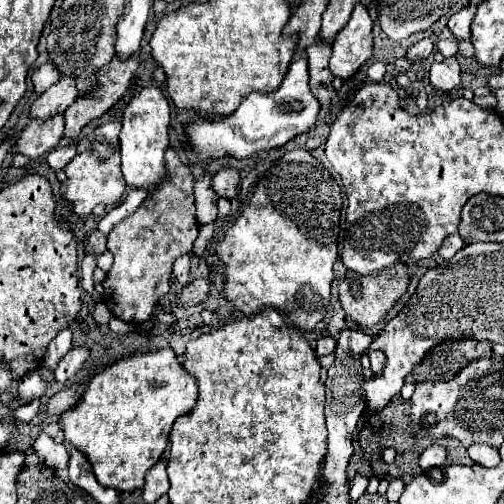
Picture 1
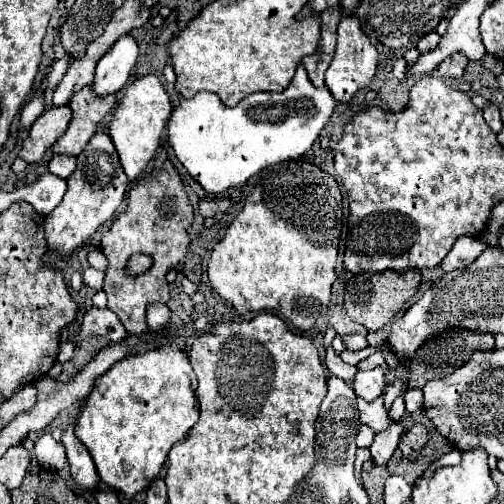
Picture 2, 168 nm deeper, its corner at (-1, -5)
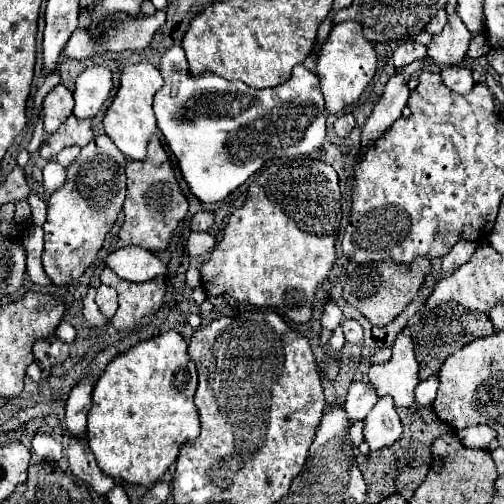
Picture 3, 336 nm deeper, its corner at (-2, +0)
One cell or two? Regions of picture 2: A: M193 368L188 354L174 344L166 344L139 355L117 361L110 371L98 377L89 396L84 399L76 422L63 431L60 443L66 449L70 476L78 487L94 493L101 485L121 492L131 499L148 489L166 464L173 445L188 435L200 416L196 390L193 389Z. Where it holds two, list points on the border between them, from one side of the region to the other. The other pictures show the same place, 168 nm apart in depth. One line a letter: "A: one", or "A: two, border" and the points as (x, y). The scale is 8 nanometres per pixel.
A: two, border (74, 422), (74, 435), (88, 451), (101, 484)

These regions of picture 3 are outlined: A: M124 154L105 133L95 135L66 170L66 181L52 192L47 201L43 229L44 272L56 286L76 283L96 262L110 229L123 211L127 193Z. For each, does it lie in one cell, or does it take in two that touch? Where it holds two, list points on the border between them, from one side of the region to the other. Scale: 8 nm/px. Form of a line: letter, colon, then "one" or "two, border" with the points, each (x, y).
A: one

